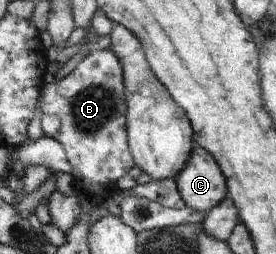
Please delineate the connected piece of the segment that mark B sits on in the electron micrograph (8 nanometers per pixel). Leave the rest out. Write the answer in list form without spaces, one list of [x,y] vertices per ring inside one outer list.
[[[92,49],[68,76],[45,83],[40,97],[42,131],[65,147],[73,166],[74,187],[90,199],[95,185],[109,191],[115,179],[121,179],[133,167],[132,153],[125,141],[125,117],[121,113],[125,109],[125,87],[119,62],[110,49]]]

